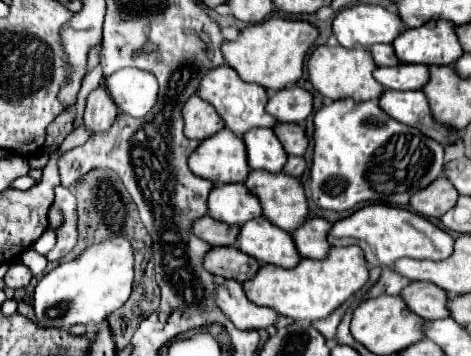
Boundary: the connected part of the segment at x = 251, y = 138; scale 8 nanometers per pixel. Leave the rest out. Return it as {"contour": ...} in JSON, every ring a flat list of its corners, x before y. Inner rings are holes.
{"contour":[[250,129,244,135,244,143,248,149,250,169,260,169,268,173,280,173,284,169,288,155,272,129]]}

